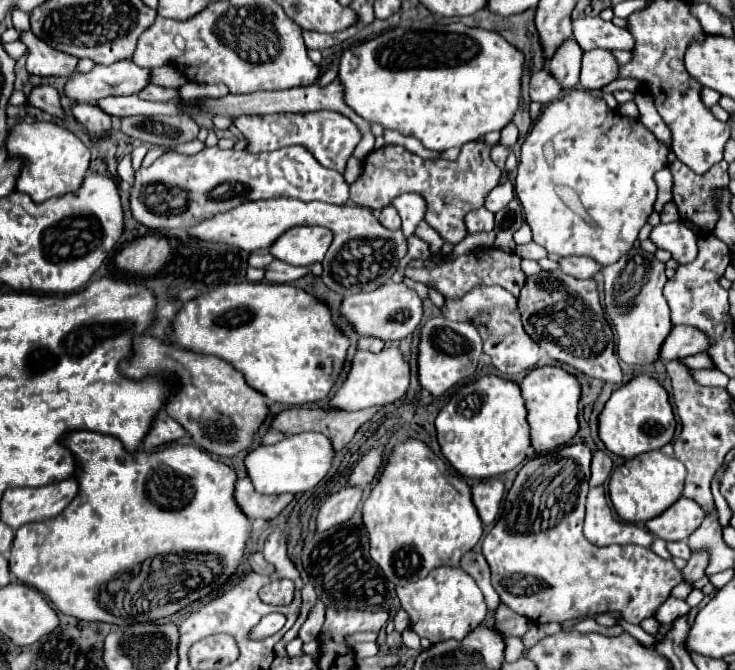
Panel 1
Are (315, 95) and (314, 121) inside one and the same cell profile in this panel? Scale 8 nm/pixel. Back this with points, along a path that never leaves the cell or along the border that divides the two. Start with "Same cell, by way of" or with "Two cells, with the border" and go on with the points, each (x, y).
Two cells, with the border (235, 116), (245, 114), (309, 113), (317, 110), (330, 110), (344, 114), (361, 131), (361, 141), (357, 144), (353, 156)

